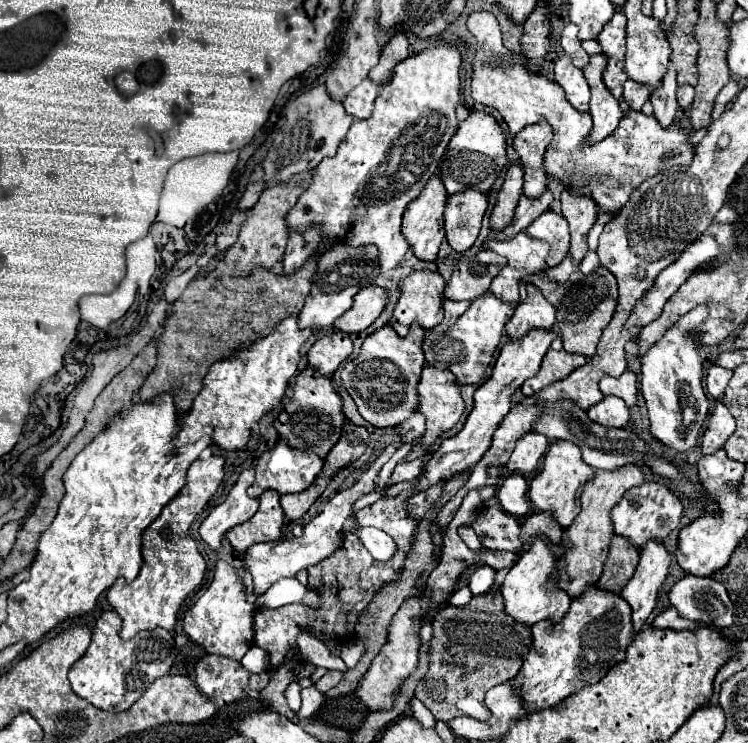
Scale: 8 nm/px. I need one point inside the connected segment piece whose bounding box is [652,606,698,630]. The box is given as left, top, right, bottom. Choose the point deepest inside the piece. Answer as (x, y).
(668, 619)

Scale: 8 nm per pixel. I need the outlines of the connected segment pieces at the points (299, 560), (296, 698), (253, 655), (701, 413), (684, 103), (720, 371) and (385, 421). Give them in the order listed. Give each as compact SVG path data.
M386 446L380 456L370 464L370 468L366 470L366 474L362 476L362 480L358 480L352 488L336 494L326 506L324 510L310 522L304 526L304 536L294 538L294 540L278 540L278 542L264 542L264 544L252 544L242 560L244 560L244 568L252 574L254 580L254 594L264 594L268 590L270 584L274 584L280 578L290 578L296 576L300 570L306 570L308 566L314 566L318 562L322 562L324 558L332 556L332 552L336 552L338 548L342 548L342 528L346 518L352 514L352 506L354 502L364 496L370 494L374 490L374 480L380 474L382 466L390 460L390 456L394 454L394 446Z
M292 682L288 688L286 688L286 700L288 700L288 706L292 708L292 712L298 712L300 710L300 684L298 682Z
M254 648L254 650L246 652L246 656L242 658L242 666L248 672L262 672L262 670L268 670L270 662L268 662L268 656L262 648Z
M708 306L694 308L690 314L680 318L678 324L674 324L664 338L648 350L648 354L640 356L640 384L642 396L648 404L650 434L676 452L686 452L696 444L698 432L708 414L708 400L702 388L702 356L698 352L698 336L694 334L696 326L702 324L706 316Z
M680 86L678 88L678 106L686 110L694 100L694 88L692 86Z
M710 366L708 376L706 376L706 388L712 394L714 400L722 400L722 394L732 378L732 372L722 368L722 366Z
M390 324L372 332L360 350L360 356L352 360L352 366L344 366L342 382L348 394L354 398L360 416L376 428L388 428L402 424L418 408L418 380L424 366L424 330L418 324L410 326L410 334L400 338Z

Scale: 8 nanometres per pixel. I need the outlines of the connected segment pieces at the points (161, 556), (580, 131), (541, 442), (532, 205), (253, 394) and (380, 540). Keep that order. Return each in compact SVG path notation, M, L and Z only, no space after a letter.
M210 456L208 460L196 460L188 470L188 482L172 502L164 506L160 516L142 534L142 558L144 564L134 582L126 584L122 578L112 584L106 594L108 604L122 618L122 640L134 638L140 630L154 630L158 626L174 632L178 610L184 598L202 582L206 562L196 548L196 540L188 534L190 524L202 512L206 502L218 490L224 478L224 460Z
M474 12L468 18L468 30L476 38L476 46L474 46L476 54L474 54L474 60L472 60L472 86L470 86L474 102L498 110L500 116L504 118L504 122L508 124L508 130L510 130L512 136L516 132L520 132L526 124L536 124L536 122L542 122L542 120L550 122L552 132L554 132L554 140L552 140L552 144L550 144L550 148L546 152L546 160L544 160L546 174L558 178L570 194L574 194L574 196L590 196L596 202L596 206L598 206L598 210L602 214L606 214L606 212L616 214L628 202L632 190L638 188L646 178L656 176L658 172L670 170L672 166L686 166L694 158L696 148L690 144L690 136L684 134L682 128L676 122L670 124L668 128L662 128L654 116L646 116L646 114L634 112L634 110L630 110L628 116L620 120L618 128L610 136L606 136L602 142L592 144L592 146L586 144L586 136L588 136L588 132L592 128L590 126L590 116L578 112L564 98L564 92L562 92L560 84L550 82L542 74L528 72L526 66L524 66L526 58L522 54L512 54L510 50L504 48L498 22L496 22L496 18L492 14Z
M530 432L522 436L506 464L508 472L512 474L522 474L522 476L532 476L540 468L540 460L548 450L548 438L538 432Z
M546 190L540 198L520 200L512 224L506 226L506 228L502 228L502 230L492 230L492 234L490 234L488 240L510 240L510 238L514 238L518 232L526 230L526 226L530 226L532 220L536 220L536 216L540 216L542 212L546 212L550 208L552 200L554 198L552 198L550 190Z
M288 316L270 336L260 338L250 348L240 350L234 358L220 360L210 368L204 378L204 388L192 404L192 412L182 418L182 428L172 442L172 452L180 452L182 446L204 438L206 432L210 434L212 444L228 452L242 450L248 444L252 424L276 408L284 398L300 360L300 346L312 336L312 330L300 330L296 320L296 316Z
M360 528L358 537L374 558L388 560L390 556L394 556L396 546L394 546L394 540L386 532L376 530L376 528Z

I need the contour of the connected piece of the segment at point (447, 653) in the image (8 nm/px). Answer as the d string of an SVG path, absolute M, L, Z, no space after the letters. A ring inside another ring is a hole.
M498 590L472 598L464 608L446 604L434 614L432 626L434 638L430 648L430 670L418 682L414 696L434 714L436 720L454 720L454 712L458 712L458 716L466 714L486 720L488 708L484 706L484 694L518 674L522 660L532 646L532 628L518 624L504 612L502 594ZM454 652L464 658L462 666L454 666Z

